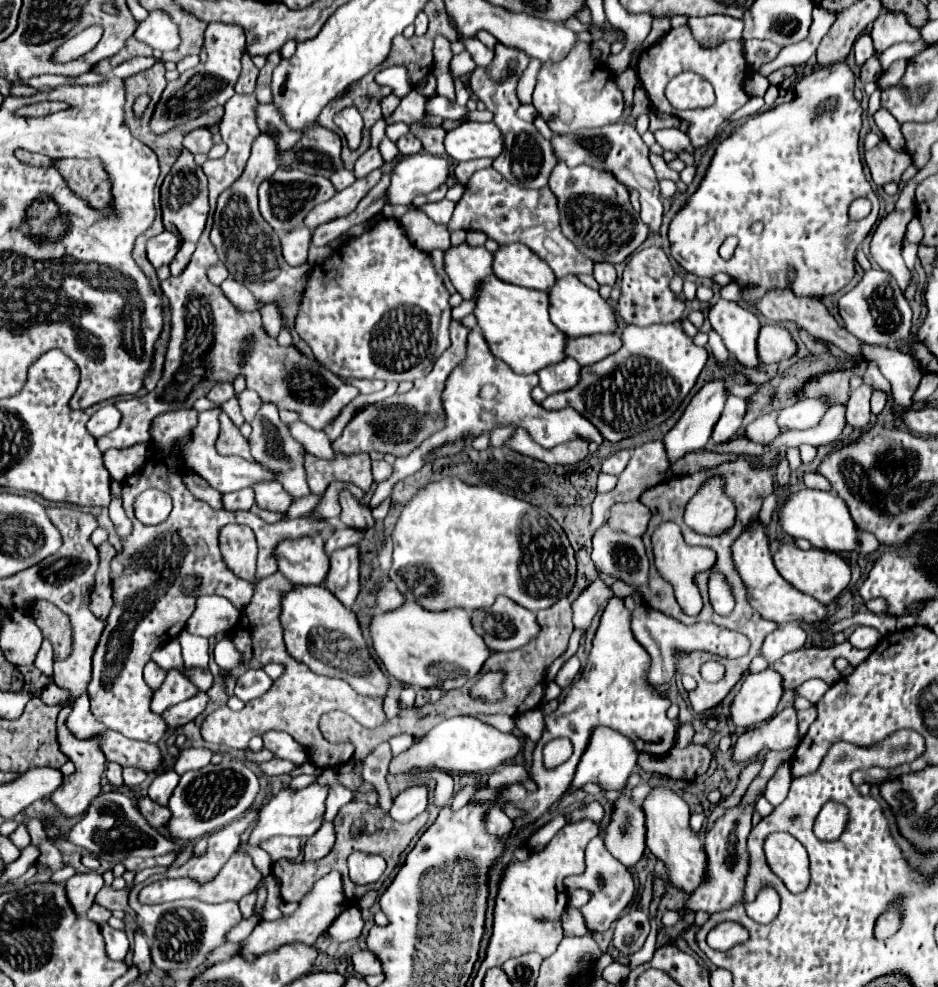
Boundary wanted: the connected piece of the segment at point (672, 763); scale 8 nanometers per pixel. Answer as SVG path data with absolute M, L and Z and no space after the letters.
M690 744L686 748L674 748L668 760L652 760L652 756L638 756L638 766L644 772L656 772L672 780L694 782L706 774L712 760L712 752L702 744Z

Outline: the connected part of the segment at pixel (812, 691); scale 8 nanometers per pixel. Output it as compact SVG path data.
M806 680L798 688L794 688L794 696L804 696L812 704L816 704L820 700L820 696L824 696L826 690L828 690L828 684L824 684L822 680Z

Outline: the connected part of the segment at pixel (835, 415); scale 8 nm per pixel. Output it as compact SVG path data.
M836 404L832 406L824 418L820 420L818 426L808 428L808 430L790 430L782 436L778 436L772 444L780 450L786 450L788 446L800 446L800 444L812 444L812 446L822 446L828 442L838 440L844 424L846 424L846 406L844 404Z

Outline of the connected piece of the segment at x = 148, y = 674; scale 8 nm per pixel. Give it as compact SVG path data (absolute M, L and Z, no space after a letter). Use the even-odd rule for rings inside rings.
M152 662L146 664L146 668L144 668L144 680L148 682L150 688L156 690L162 684L164 676L166 676L166 672L162 668L156 668L156 664L152 664Z

